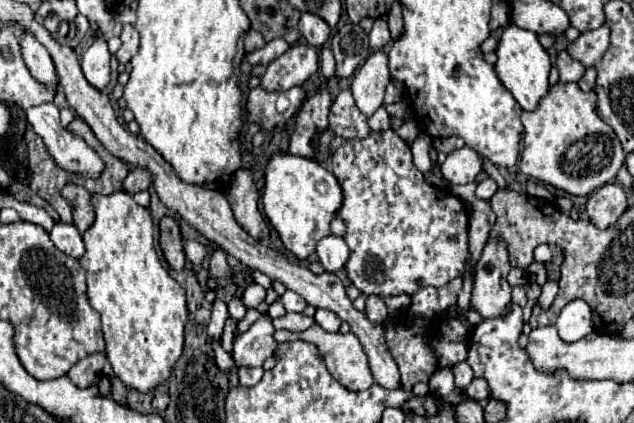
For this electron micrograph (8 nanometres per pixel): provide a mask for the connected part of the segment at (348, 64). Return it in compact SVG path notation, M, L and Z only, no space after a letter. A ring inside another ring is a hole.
M345 24L331 38L335 54L335 78L349 78L369 56L369 38L357 24Z

